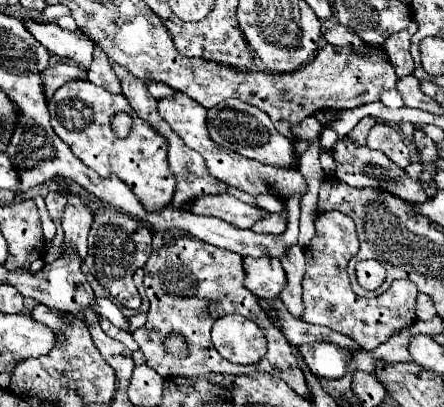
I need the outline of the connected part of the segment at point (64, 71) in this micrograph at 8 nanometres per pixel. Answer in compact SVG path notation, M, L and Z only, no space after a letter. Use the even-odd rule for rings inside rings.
M51 57L51 63L49 67L41 73L43 77L43 91L45 91L45 99L49 101L53 97L53 93L73 81L73 79L85 79L87 77L87 69L75 61L69 61L69 59L61 59L61 57Z

